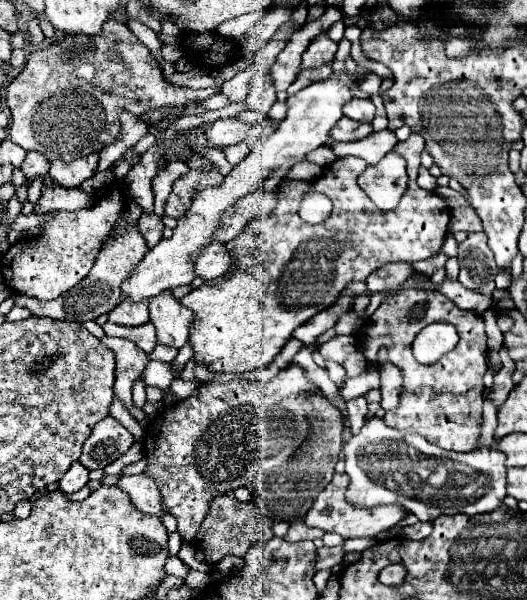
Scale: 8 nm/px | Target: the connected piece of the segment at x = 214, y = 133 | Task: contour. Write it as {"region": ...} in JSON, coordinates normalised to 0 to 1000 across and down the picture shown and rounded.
{"region":[[[410,200],[391,220],[391,233],[395,233],[395,243],[402,247],[429,247],[429,243],[440,243],[440,240],[452,240],[459,237],[467,227],[471,227],[471,217],[474,210],[463,207],[463,203],[452,203],[452,200]]]}

